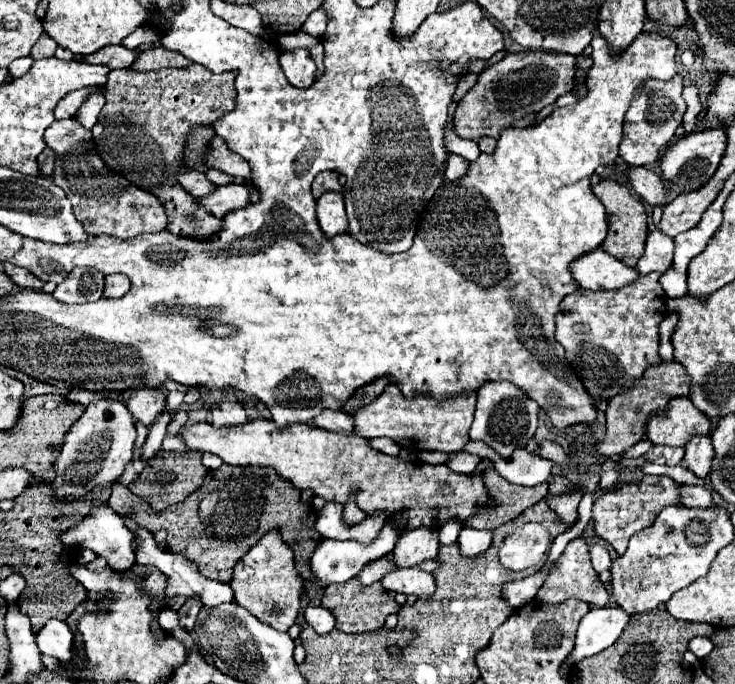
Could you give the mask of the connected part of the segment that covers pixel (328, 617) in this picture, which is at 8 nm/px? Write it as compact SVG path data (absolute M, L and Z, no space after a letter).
M309 605L304 610L304 618L308 625L315 629L319 635L325 635L325 633L329 633L335 627L335 617L325 607Z

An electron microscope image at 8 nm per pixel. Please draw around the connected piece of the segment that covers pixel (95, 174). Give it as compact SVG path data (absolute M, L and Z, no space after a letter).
M73 119L55 121L45 131L45 145L55 151L55 171L51 179L59 185L73 203L77 221L89 235L113 235L119 239L131 239L141 233L159 233L167 225L165 209L157 197L139 189L131 181L125 181L119 173L113 173L97 153L93 135L81 129Z

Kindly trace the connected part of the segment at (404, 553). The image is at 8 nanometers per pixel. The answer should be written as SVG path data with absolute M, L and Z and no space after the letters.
M419 527L413 533L405 533L393 549L397 567L417 567L423 561L435 559L439 555L439 535L433 529Z

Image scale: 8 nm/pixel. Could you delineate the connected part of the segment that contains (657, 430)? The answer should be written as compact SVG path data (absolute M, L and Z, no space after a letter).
M675 397L647 425L647 439L653 445L685 447L693 435L709 435L711 421L687 397Z

